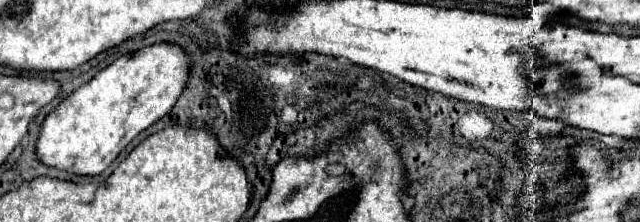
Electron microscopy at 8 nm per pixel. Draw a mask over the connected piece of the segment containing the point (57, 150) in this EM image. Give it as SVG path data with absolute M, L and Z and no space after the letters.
M156 42L134 54L120 56L102 72L98 72L90 82L74 90L64 102L60 102L60 106L54 112L46 116L36 144L36 154L40 162L72 174L104 172L142 130L146 130L150 124L154 124L172 110L182 90L186 88L188 78L190 78L190 54L186 54L178 44Z

